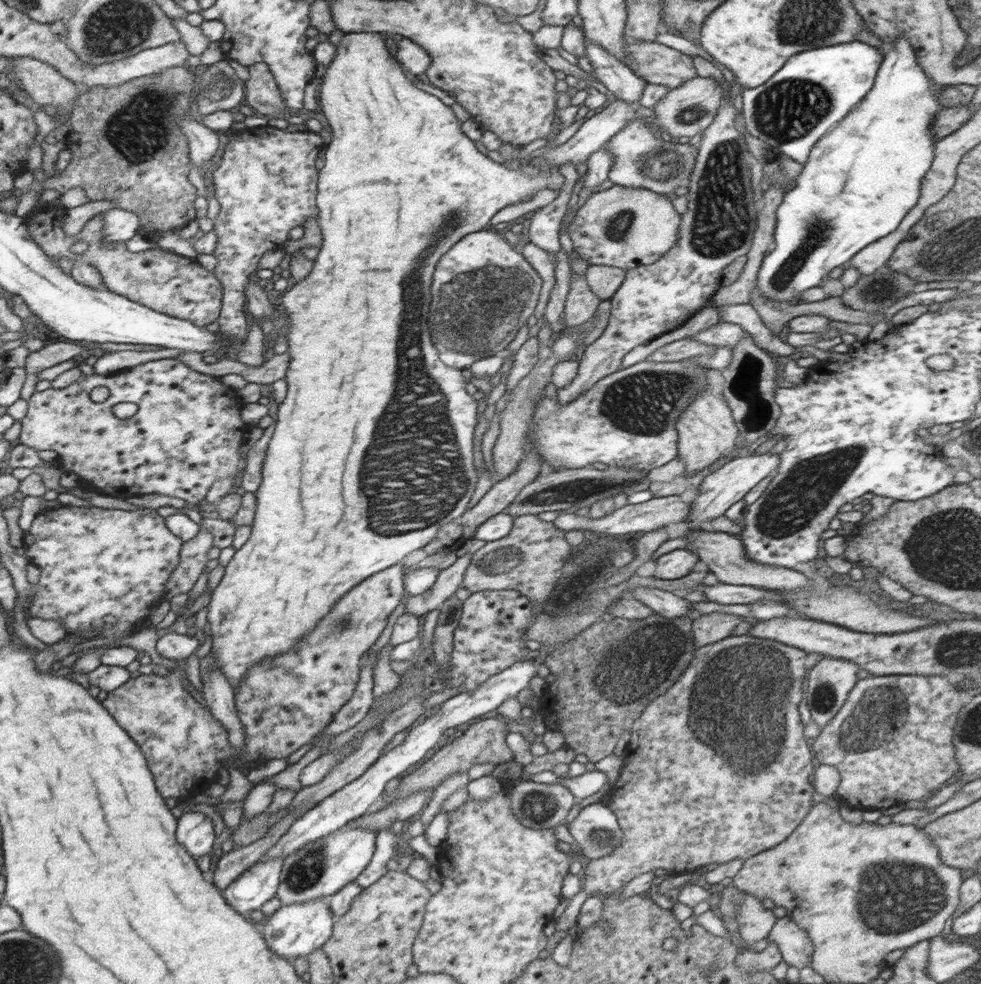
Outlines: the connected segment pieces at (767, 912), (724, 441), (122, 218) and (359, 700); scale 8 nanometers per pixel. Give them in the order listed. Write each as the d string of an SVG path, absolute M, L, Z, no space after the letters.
M745 892L743 903L737 913L737 923L741 940L745 940L748 945L755 944L767 938L778 920L772 910L762 907L762 900L753 894Z
M707 386L689 405L676 421L679 434L677 453L684 462L685 475L694 476L716 460L728 455L739 442L739 428L725 398L716 397Z
M110 208L101 212L103 235L107 243L130 240L142 229L142 218L126 209Z
M367 652L364 666L360 670L360 678L353 695L348 699L346 704L333 716L333 719L323 731L322 736L317 738L315 743L320 739L336 736L340 733L350 730L356 726L373 706L372 687L373 687L373 666L377 662L378 652Z

